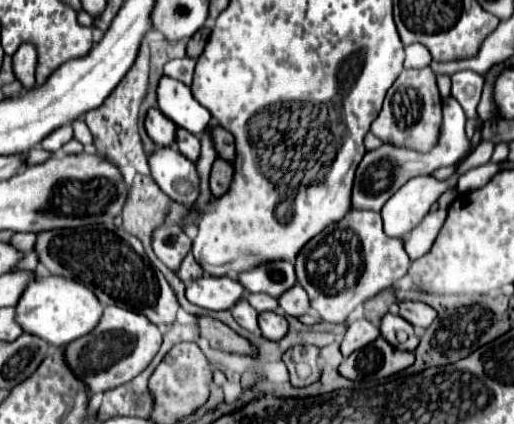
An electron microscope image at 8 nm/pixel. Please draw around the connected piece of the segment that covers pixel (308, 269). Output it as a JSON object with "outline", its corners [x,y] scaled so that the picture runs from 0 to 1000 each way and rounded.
{"outline":[[[681,495],[665,519],[615,552],[576,608],[576,656],[599,689],[603,722],[646,764],[677,755],[681,736],[716,703],[759,679],[794,642],[798,608],[778,561],[759,561],[743,542],[743,514],[724,495]]]}

